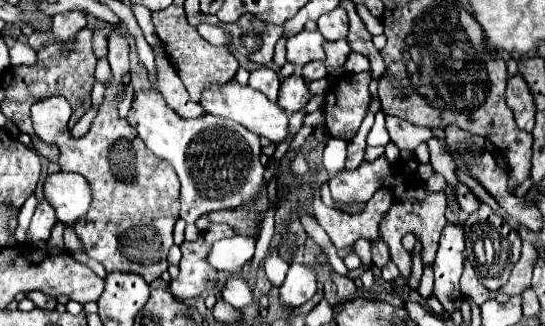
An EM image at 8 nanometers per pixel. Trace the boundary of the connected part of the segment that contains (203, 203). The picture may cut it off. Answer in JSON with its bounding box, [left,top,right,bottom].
[130,92,264,222]

